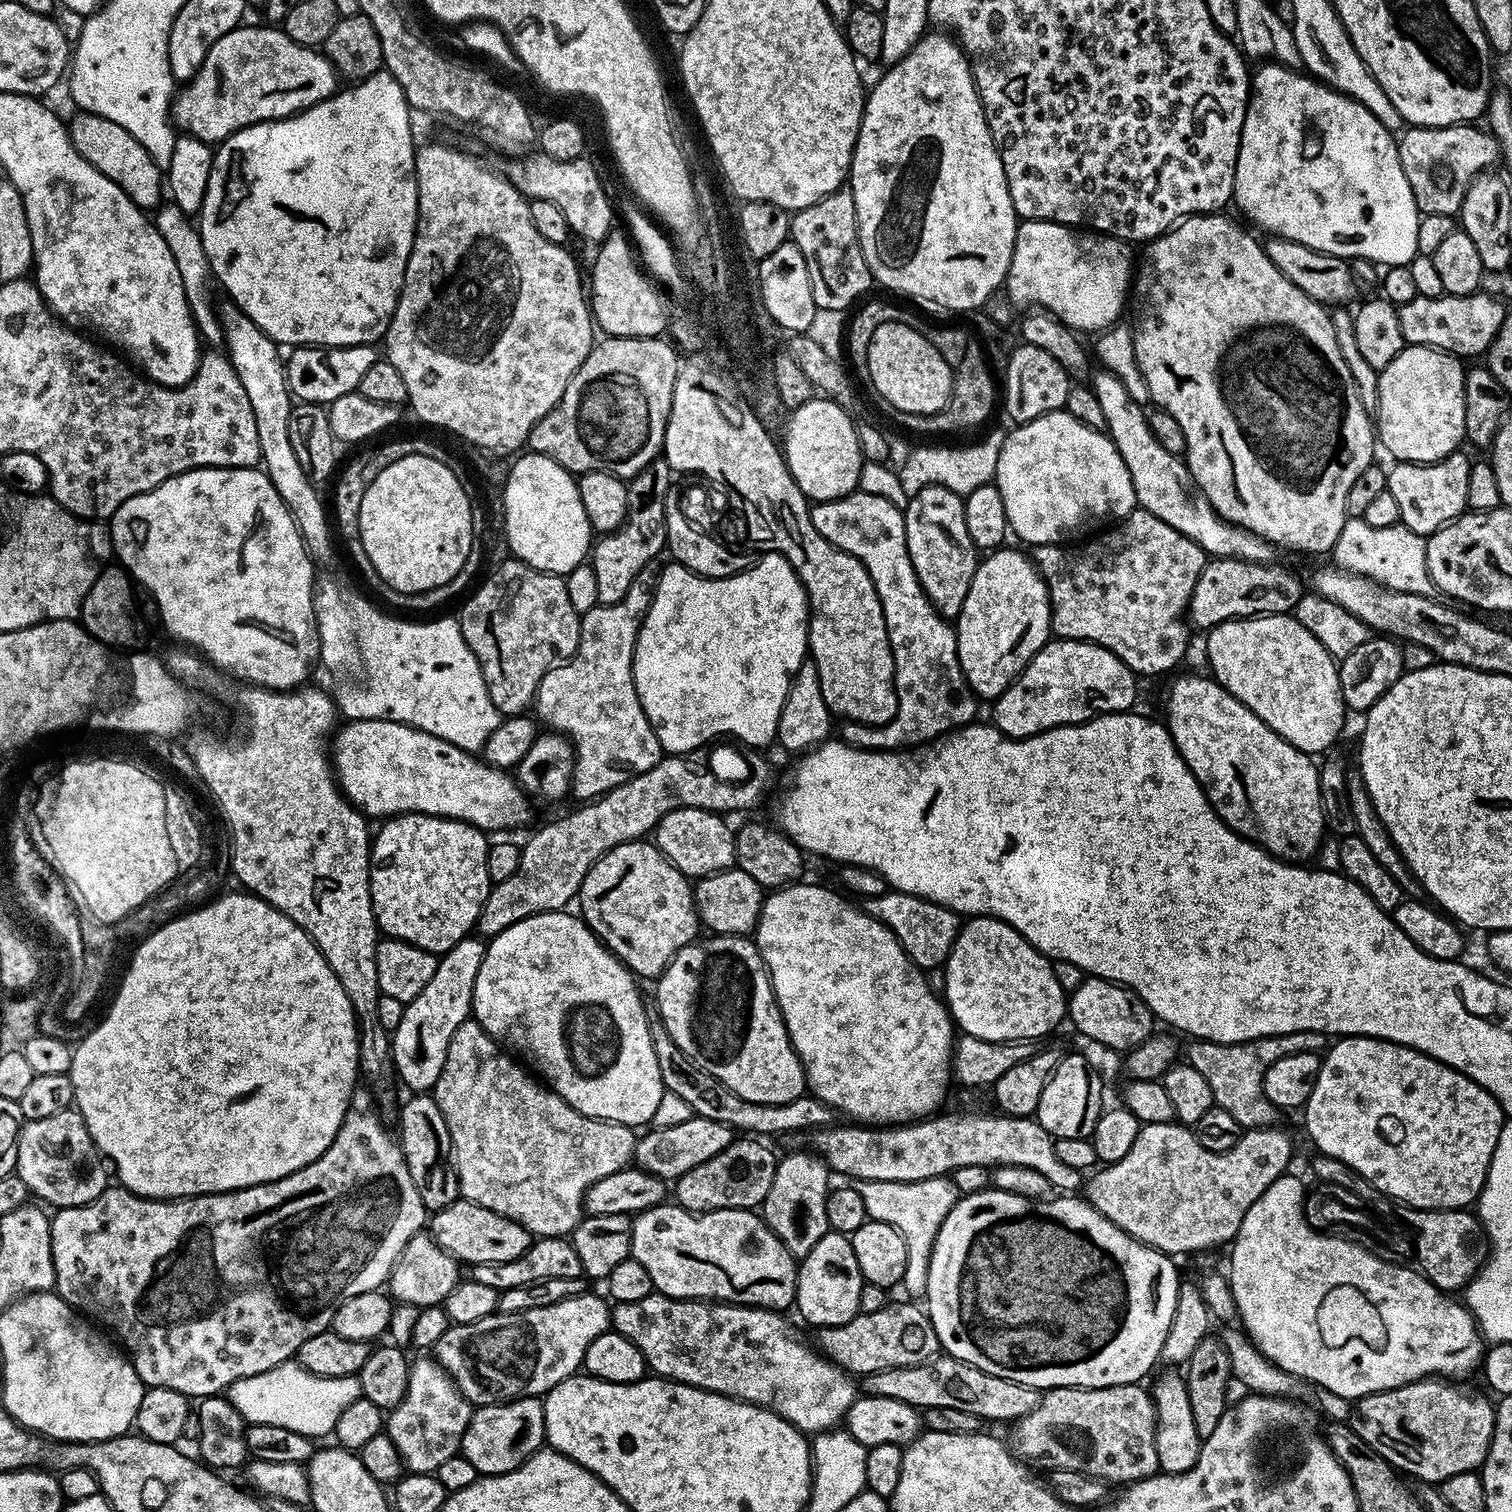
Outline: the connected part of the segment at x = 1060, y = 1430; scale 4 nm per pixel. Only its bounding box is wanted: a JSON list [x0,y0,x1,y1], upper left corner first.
[1006,1383,1160,1486]

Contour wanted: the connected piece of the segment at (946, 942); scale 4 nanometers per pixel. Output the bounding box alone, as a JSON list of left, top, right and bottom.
[866,890,962,970]

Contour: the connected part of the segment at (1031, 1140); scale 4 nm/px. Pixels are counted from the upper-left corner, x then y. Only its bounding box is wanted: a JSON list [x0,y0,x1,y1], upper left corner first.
[811,1112,1082,1194]

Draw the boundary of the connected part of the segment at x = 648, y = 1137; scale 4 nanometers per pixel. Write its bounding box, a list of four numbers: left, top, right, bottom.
[635,1114,734,1182]

